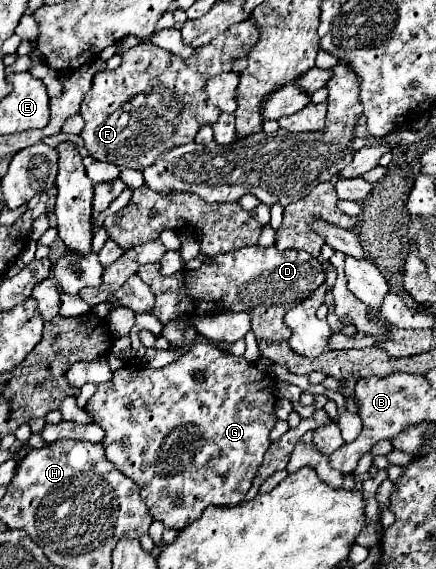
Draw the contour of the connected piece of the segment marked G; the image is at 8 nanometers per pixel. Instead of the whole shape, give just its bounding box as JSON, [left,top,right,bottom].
[87,343,279,531]

